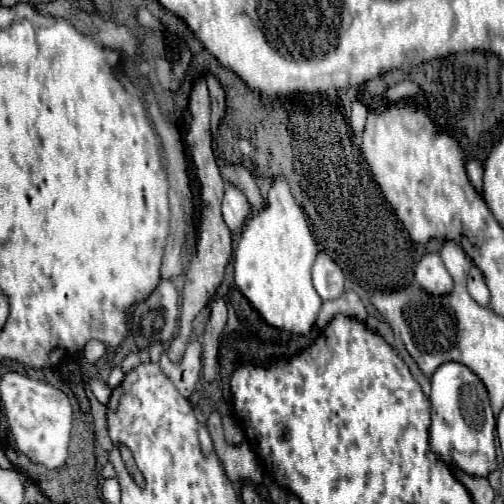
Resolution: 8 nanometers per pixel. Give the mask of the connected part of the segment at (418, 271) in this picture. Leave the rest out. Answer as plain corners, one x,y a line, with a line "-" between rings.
425,254
421,258
421,262
415,266
415,280
423,290
437,296
449,294
453,288
451,274
447,272
439,254

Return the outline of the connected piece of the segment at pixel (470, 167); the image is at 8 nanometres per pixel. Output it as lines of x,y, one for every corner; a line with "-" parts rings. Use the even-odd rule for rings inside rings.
469,160
469,164
467,164
467,176
469,176
473,188
479,194
483,194
483,168
481,168
481,164
477,160

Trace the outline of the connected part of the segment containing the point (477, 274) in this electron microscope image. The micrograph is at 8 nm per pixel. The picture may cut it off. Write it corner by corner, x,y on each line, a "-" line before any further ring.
473,266
471,272
469,272
467,288
469,288
469,294
471,294
471,298
475,302
479,302
481,306
489,306
491,294
489,294
489,288
485,284
485,278
483,278
483,274
481,274
481,270
477,266

